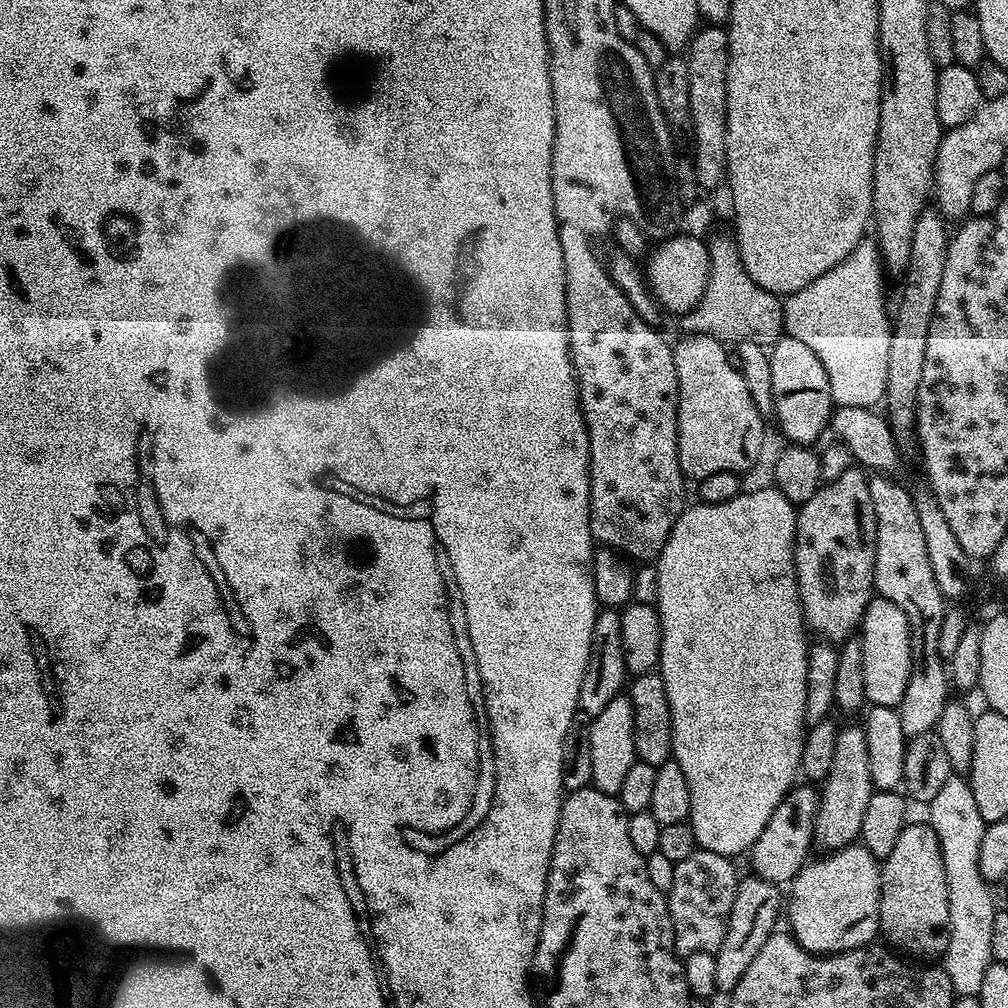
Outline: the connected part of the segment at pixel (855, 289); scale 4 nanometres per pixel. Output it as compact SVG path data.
M865 238L826 274L783 301L784 332L818 354L830 378L833 405L844 408L877 407L886 394L886 365L890 359L890 312L884 309L880 285L882 261L875 239Z

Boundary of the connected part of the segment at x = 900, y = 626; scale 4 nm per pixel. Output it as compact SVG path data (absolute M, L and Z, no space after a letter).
M873 595L866 606L864 619L858 629L862 642L862 678L866 678L864 699L869 705L896 708L906 694L906 682L912 673L912 647L910 646L910 626L906 614L894 606L885 596Z

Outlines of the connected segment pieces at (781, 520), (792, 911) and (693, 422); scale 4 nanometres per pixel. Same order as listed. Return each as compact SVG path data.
M774 486L756 488L753 492L748 492L748 490L741 491L740 495L730 498L730 502L718 502L717 504L696 502L693 508L692 505L685 507L684 513L678 518L678 522L674 522L674 526L668 535L666 546L660 551L660 555L654 564L654 567L656 567L656 600L654 599L654 607L659 612L660 621L662 622L662 650L660 651L658 671L662 682L666 686L666 698L670 702L670 718L672 719L671 759L676 760L678 766L682 766L682 774L686 774L686 786L690 786L690 814L688 815L687 823L691 824L697 845L703 851L722 854L729 858L736 858L739 852L747 853L751 849L752 844L758 838L758 834L762 834L766 822L770 822L770 814L774 814L774 810L780 805L782 798L787 796L788 791L797 783L798 777L801 775L800 763L802 762L802 746L804 745L804 733L806 731L806 721L804 719L806 714L806 658L808 657L810 636L806 631L804 607L800 605L800 591L796 581L796 558L794 553L796 551L797 515L798 512L794 505Z
M860 842L838 848L835 852L821 855L821 857L821 860L813 859L811 862L805 864L804 869L793 878L790 887L787 889L786 924L788 920L789 926L787 925L787 927L790 929L791 936L793 936L805 950L815 952L818 956L831 956L834 952L854 950L855 948L862 948L866 944L873 943L880 932L880 864L878 863L877 857L872 856L870 850L865 848L863 843Z
M712 336L683 337L672 349L674 370L678 374L680 405L676 411L678 458L689 481L705 480L710 474L744 474L756 464L764 448L765 417L754 406L750 390L739 367L728 357L721 341Z

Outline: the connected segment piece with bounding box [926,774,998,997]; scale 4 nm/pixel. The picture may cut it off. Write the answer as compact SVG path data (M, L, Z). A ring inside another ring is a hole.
M954 774L938 790L938 795L927 805L927 819L932 825L934 834L938 834L938 842L942 850L942 862L946 866L946 894L950 906L948 919L948 951L942 957L944 973L950 978L953 993L957 997L979 997L982 986L982 974L994 963L991 954L991 938L993 937L994 916L998 911L998 904L992 897L993 885L985 880L980 872L980 851L984 837L985 823L982 814L978 814L978 806L974 803L974 794L970 790L967 779L963 775Z

